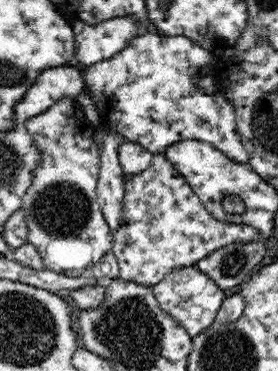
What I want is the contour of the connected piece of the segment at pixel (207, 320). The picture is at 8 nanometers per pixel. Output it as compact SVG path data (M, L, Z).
M195 264L180 266L171 270L158 284L150 286L156 301L167 315L179 322L192 339L206 332L216 319L218 309L222 307L226 295L221 286L207 273L203 273Z

